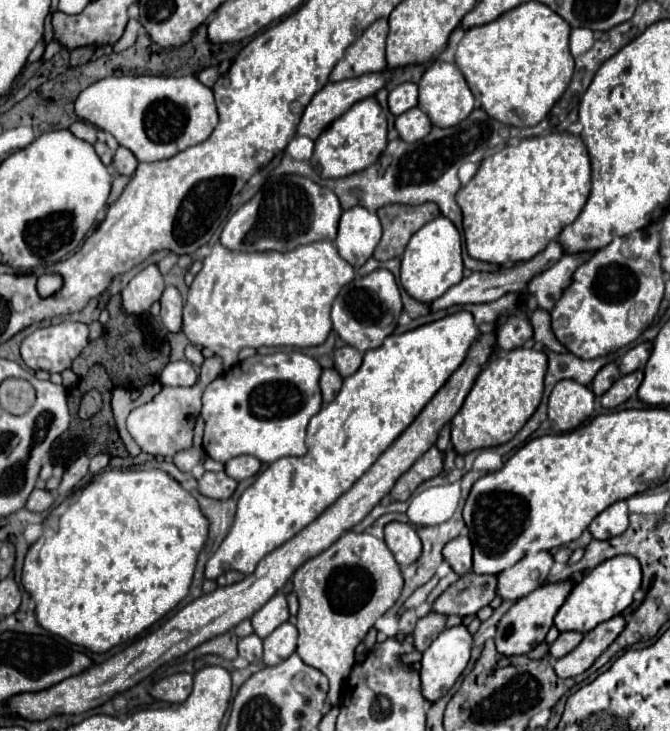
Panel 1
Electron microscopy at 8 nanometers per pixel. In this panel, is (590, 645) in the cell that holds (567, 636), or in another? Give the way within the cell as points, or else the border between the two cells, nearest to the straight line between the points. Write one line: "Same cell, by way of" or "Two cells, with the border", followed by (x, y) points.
Two cells, with the border (552, 661), (568, 655), (570, 651), (578, 647), (580, 641), (584, 638), (584, 634)

